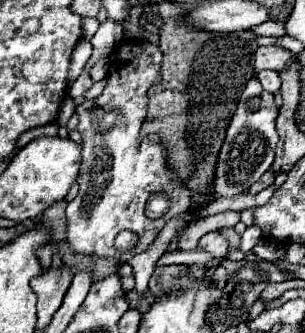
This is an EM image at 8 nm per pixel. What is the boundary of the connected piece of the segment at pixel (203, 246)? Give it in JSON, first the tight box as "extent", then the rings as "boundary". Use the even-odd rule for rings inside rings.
{"extent":[197,232,229,258],"boundary":[[[209,232],[209,234],[205,234],[205,236],[199,240],[199,244],[197,244],[197,250],[205,250],[205,252],[209,252],[213,258],[223,258],[223,256],[227,254],[227,248],[229,248],[229,244],[227,244],[227,240],[225,240],[219,232]]]}

